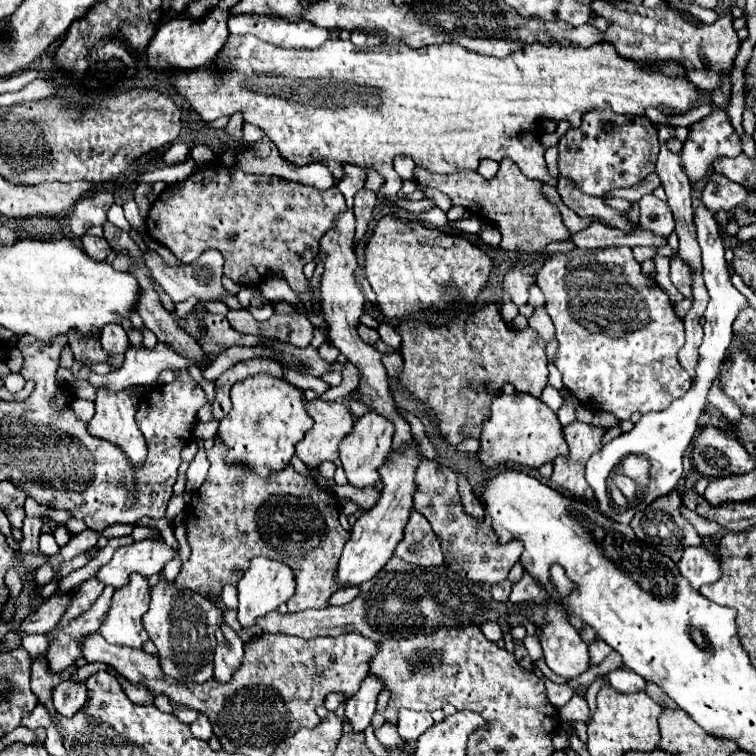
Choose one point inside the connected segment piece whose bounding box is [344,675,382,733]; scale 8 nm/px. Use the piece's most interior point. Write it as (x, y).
(359, 709)

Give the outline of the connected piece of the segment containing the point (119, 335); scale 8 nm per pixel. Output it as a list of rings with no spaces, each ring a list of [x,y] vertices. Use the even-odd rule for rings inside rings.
[[[106,325],[100,333],[100,343],[108,355],[122,355],[128,349],[128,335],[120,325]]]

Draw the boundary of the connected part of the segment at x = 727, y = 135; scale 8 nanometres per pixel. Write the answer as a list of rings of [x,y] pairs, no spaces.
[[[712,111],[708,117],[704,117],[702,121],[694,123],[690,127],[688,139],[686,139],[684,149],[682,149],[682,167],[684,167],[684,173],[688,175],[688,179],[692,183],[698,183],[698,181],[706,181],[708,169],[716,157],[722,157],[722,155],[736,157],[740,153],[742,153],[742,143],[740,143],[738,133],[730,125],[728,115],[724,111]]]

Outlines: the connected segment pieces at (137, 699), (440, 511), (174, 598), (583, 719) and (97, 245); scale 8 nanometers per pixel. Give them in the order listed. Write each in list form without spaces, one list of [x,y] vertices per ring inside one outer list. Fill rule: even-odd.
[[[122,675],[118,677],[118,683],[122,685],[124,693],[128,695],[128,699],[130,699],[132,703],[138,703],[138,705],[150,705],[150,703],[154,701],[154,695],[152,695],[144,685],[134,685],[134,683],[130,683],[128,679],[124,679]]]
[[[422,459],[416,467],[416,493],[414,493],[414,507],[430,521],[444,553],[444,565],[448,565],[456,573],[464,573],[464,577],[472,581],[482,581],[488,585],[500,583],[508,577],[512,565],[520,559],[524,545],[520,541],[508,541],[500,545],[494,529],[486,529],[478,525],[468,513],[464,513],[460,505],[456,473],[438,461]]]
[[[160,573],[158,585],[150,591],[150,611],[144,615],[144,627],[150,635],[150,641],[156,645],[160,663],[164,673],[176,677],[178,681],[202,683],[212,677],[212,653],[216,645],[214,631],[222,625],[222,609],[218,609],[212,601],[200,597],[200,593],[192,593],[188,589],[176,589],[174,583],[164,579]]]
[[[574,695],[564,707],[560,707],[560,719],[566,719],[568,723],[580,721],[580,723],[588,723],[590,721],[590,709],[584,697]]]
[[[92,235],[82,237],[82,249],[96,261],[106,261],[106,257],[110,253],[108,241],[104,237],[92,237]]]

